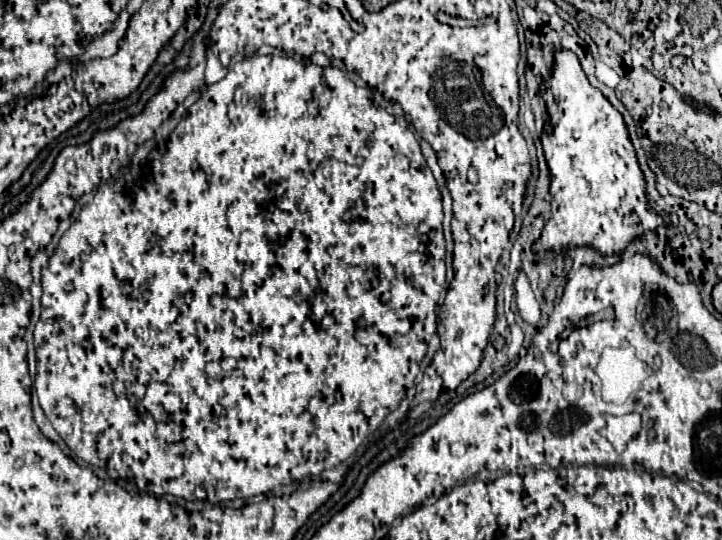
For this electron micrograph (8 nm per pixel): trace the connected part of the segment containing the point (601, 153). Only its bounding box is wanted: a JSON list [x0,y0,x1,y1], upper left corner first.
[534,48,678,256]

